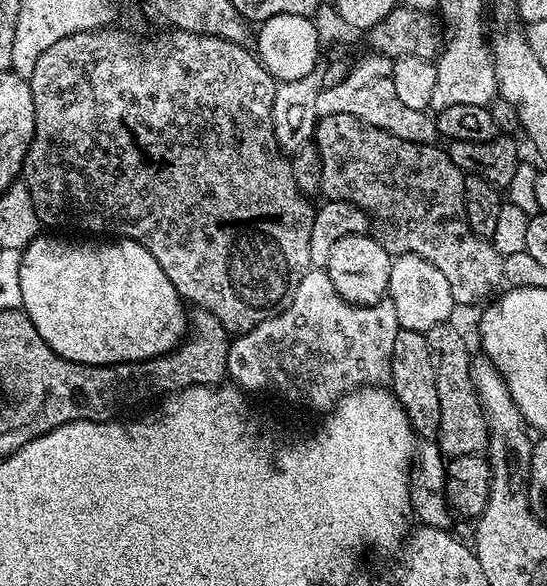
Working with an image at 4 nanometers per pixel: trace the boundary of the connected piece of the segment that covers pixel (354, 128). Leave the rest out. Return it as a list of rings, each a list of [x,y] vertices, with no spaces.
[[[323,115],[316,120],[317,123],[317,155],[321,158],[321,191],[325,194],[326,200],[335,203],[350,203],[352,207],[357,207],[360,211],[365,212],[371,220],[371,234],[374,239],[383,245],[383,249],[389,252],[390,256],[398,255],[418,255],[423,257],[423,261],[431,261],[443,277],[447,277],[447,285],[451,287],[451,297],[454,304],[477,303],[480,299],[488,300],[494,294],[493,290],[500,284],[503,279],[503,256],[496,250],[493,243],[487,239],[480,239],[467,225],[465,216],[465,175],[449,161],[448,150],[431,143],[416,143],[415,141],[403,141],[403,137],[395,137],[375,125],[367,125],[362,119],[356,119],[350,115]]]

